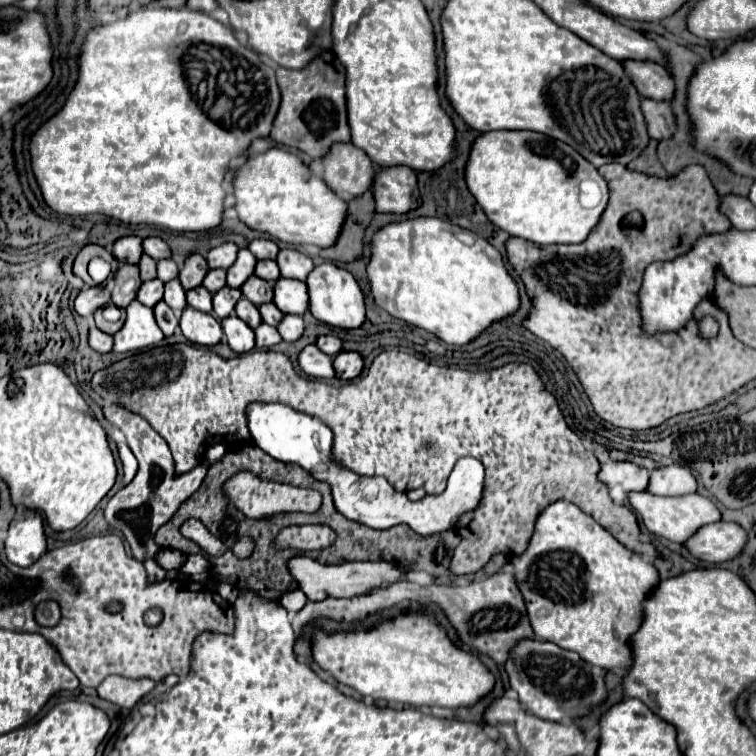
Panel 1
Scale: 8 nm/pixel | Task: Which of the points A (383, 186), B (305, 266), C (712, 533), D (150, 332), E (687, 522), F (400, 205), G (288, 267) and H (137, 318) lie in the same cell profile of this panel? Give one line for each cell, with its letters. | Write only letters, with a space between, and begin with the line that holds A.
A F
B G
C
D H
E

